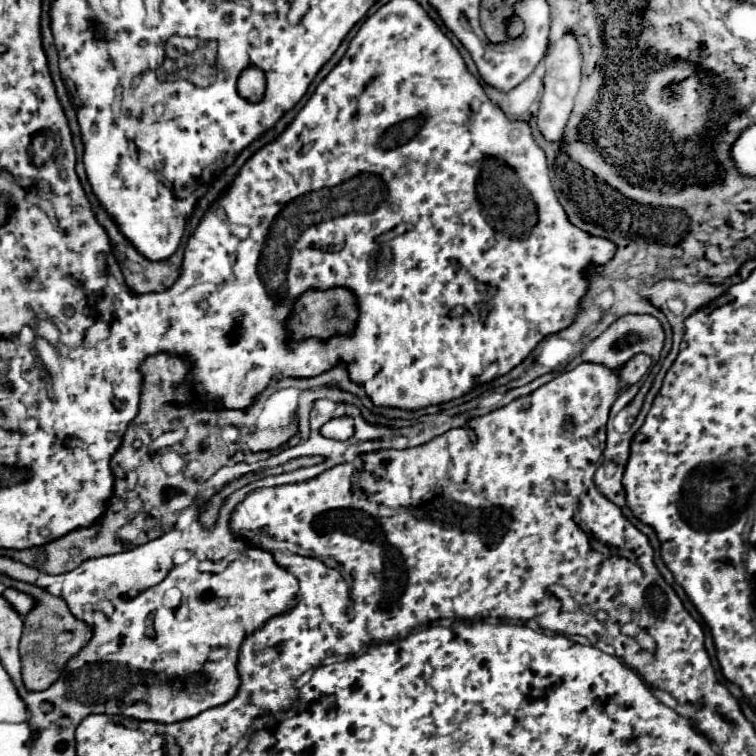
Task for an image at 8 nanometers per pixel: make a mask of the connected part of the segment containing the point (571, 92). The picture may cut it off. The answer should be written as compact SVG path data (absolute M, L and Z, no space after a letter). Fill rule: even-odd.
M573 35L561 37L553 45L545 63L547 63L547 75L545 75L545 91L539 103L537 127L549 143L561 143L565 131L565 111L569 111L569 105L573 105L581 79L581 57L579 57L579 43L575 41L575 37Z

